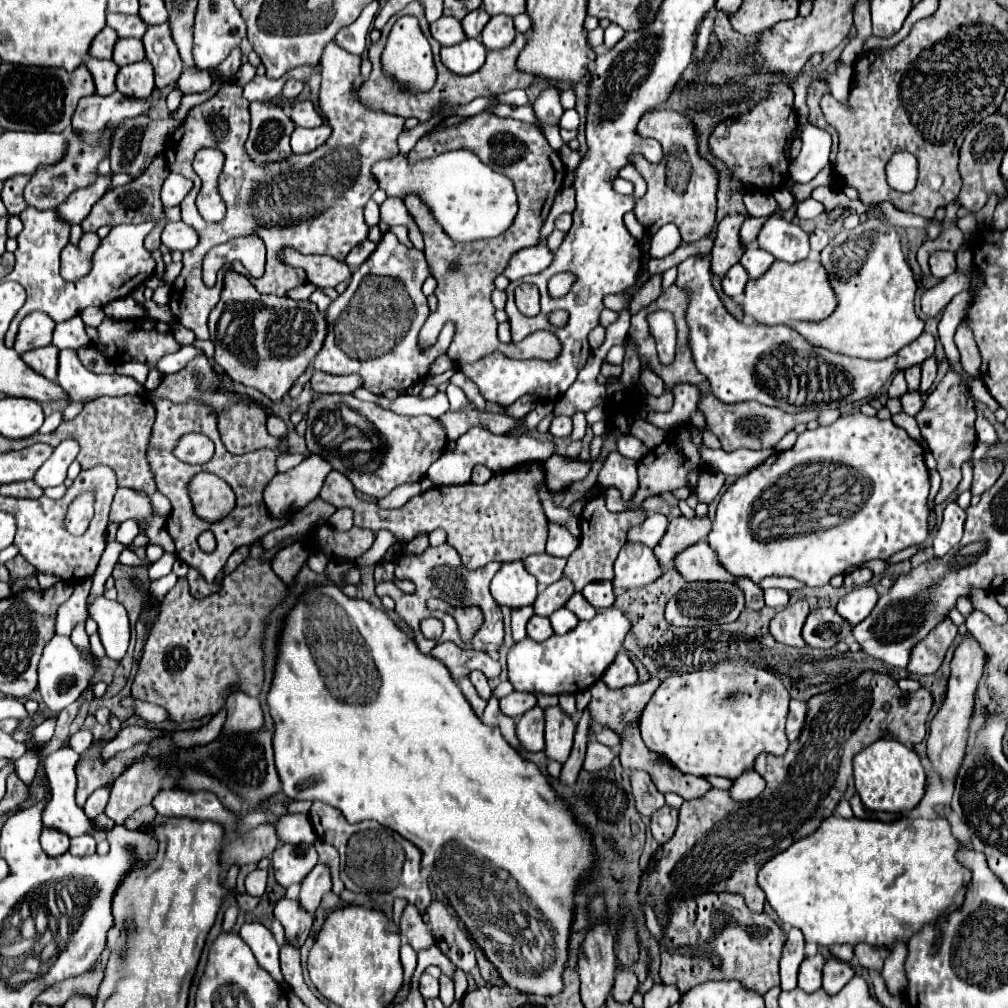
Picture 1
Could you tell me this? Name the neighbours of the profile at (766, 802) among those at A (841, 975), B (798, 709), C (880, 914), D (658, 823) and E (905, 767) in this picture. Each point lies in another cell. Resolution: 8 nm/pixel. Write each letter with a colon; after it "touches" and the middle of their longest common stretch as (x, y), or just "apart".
A: apart
B: touches (803, 726)
C: touches (782, 851)
D: touches (674, 831)
E: touches (860, 751)

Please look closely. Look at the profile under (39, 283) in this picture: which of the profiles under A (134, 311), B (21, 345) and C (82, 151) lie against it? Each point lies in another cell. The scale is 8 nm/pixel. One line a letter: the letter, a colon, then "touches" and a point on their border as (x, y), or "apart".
A: touches (117, 299)
B: touches (27, 315)
C: touches (40, 209)

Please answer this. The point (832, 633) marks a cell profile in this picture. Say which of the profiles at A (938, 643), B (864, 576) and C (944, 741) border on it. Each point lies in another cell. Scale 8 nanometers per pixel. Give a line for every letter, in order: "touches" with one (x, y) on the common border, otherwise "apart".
A: apart
B: apart
C: apart

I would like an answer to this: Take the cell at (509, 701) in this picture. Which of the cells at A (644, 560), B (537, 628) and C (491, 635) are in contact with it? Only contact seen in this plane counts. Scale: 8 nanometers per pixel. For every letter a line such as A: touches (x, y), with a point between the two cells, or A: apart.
A: apart
B: apart
C: apart

